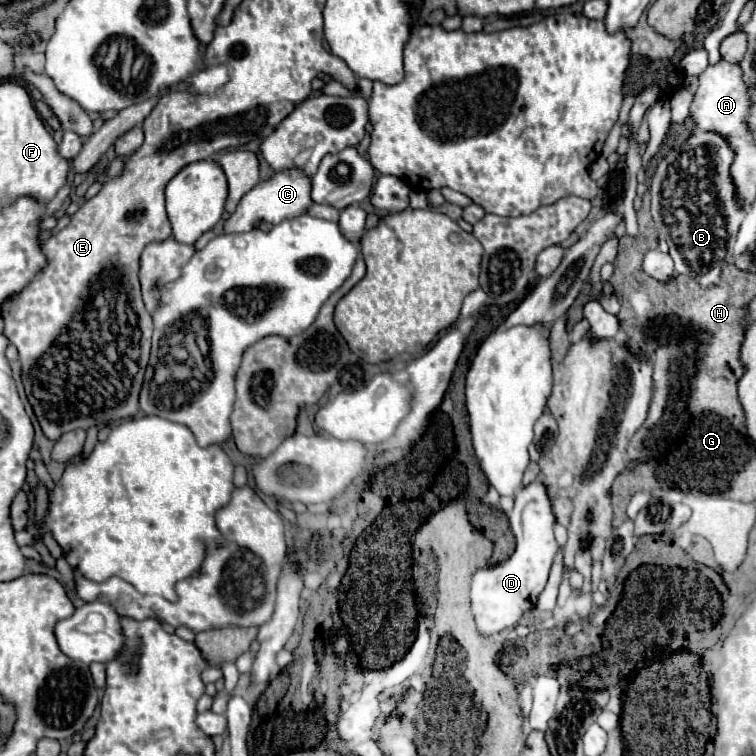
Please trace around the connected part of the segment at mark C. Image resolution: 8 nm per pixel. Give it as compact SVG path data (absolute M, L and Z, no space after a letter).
M289 169L289 171L275 173L269 181L257 183L257 187L253 187L249 193L243 195L241 203L237 205L237 211L225 221L225 233L245 233L257 227L261 221L281 223L281 219L301 215L313 203L309 191L311 191L311 181L305 175L301 175L301 171Z

